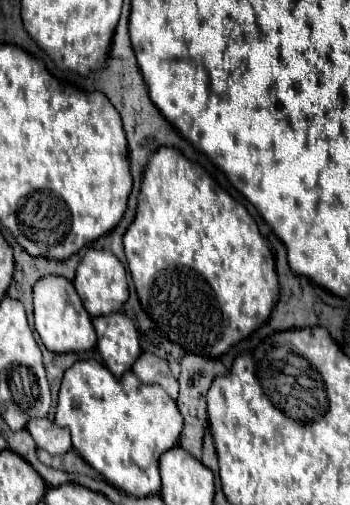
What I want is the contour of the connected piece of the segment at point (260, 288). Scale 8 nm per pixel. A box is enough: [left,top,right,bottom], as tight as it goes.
[123,147,279,359]

